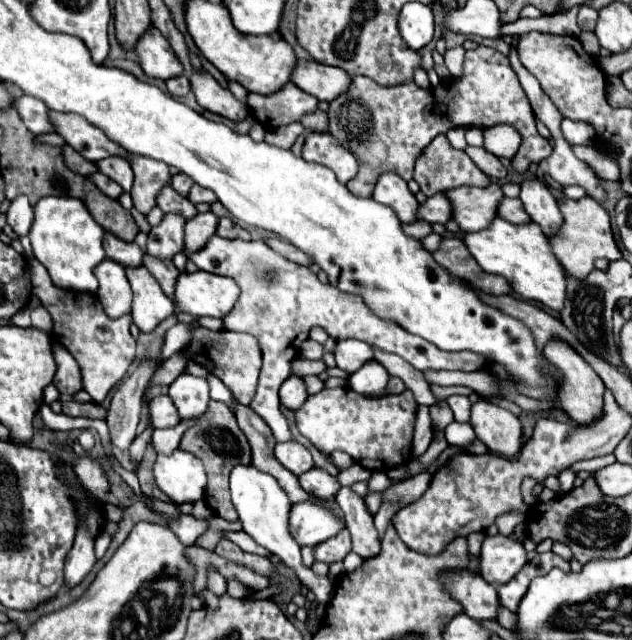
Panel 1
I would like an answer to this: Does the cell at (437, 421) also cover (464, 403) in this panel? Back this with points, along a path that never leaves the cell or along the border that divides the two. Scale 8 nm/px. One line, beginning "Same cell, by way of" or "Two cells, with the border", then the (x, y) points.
Two cells, with the border (445, 401), (448, 403), (449, 407), (451, 408), (451, 411), (453, 412), (454, 420)

